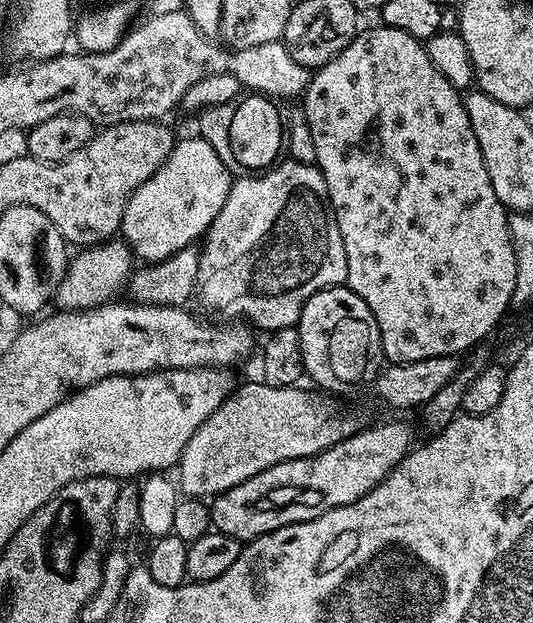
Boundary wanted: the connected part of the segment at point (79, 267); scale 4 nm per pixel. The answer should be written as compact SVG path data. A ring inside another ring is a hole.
M109 241L98 243L94 247L85 247L71 256L68 270L54 296L55 306L61 311L89 311L91 307L102 307L105 303L113 302L119 296L116 294L125 290L133 270L132 250L123 241Z

